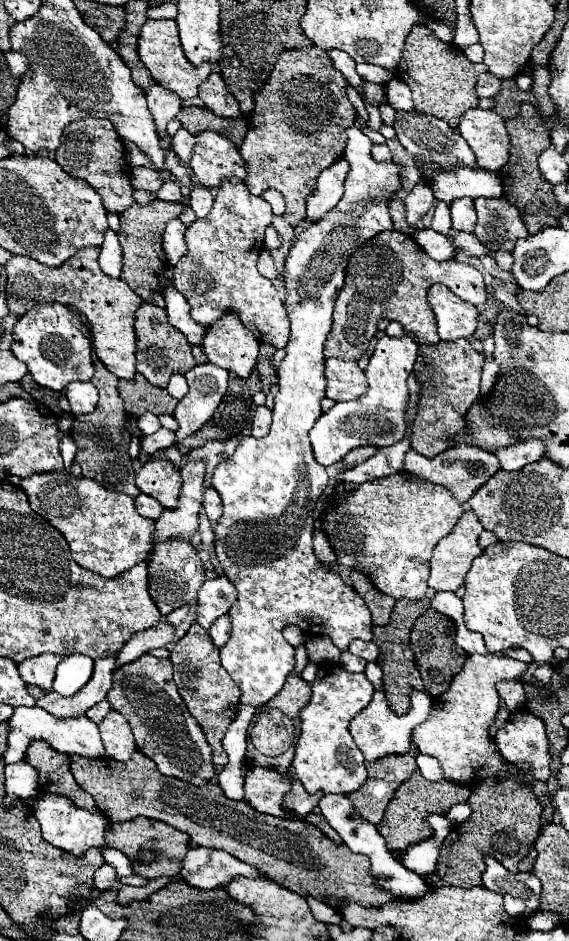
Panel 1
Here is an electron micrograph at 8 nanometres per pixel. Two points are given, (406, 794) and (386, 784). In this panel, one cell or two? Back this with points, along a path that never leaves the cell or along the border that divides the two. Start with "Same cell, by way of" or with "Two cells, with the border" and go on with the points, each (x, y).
Two cells, with the border (377, 825), (382, 821), (384, 810), (390, 803), (394, 792), (400, 787), (400, 784), (409, 780), (419, 771)

